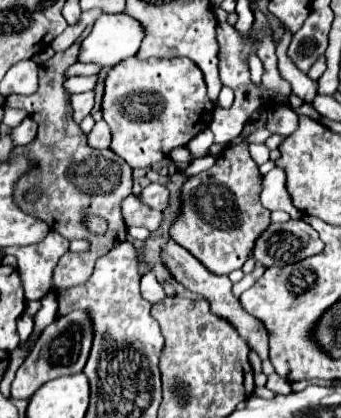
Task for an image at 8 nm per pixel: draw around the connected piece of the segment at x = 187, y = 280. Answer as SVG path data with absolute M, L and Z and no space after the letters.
M167 240L167 242L165 242L165 246L161 248L161 260L163 260L165 268L171 272L171 276L173 276L177 282L181 282L187 290L191 290L191 292L207 298L209 304L211 304L211 312L213 312L215 316L227 320L227 322L239 332L239 336L249 344L249 348L259 354L261 360L265 360L265 358L269 356L269 330L265 328L265 324L263 324L261 320L257 320L255 316L251 316L251 314L241 306L241 300L239 300L239 298L235 298L235 296L231 294L231 284L233 284L233 282L229 280L229 276L217 276L217 274L209 272L191 252L187 252L185 248L181 248L175 240Z

